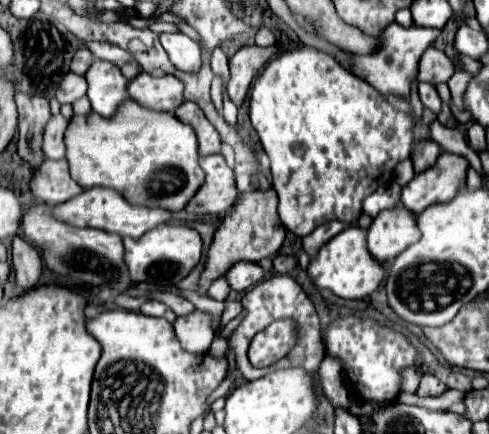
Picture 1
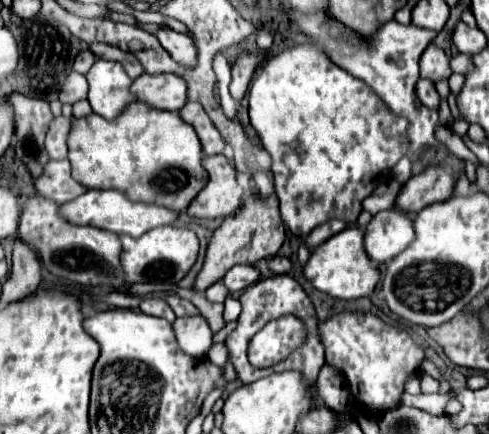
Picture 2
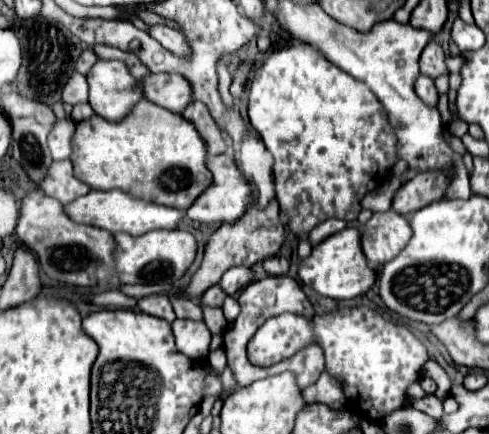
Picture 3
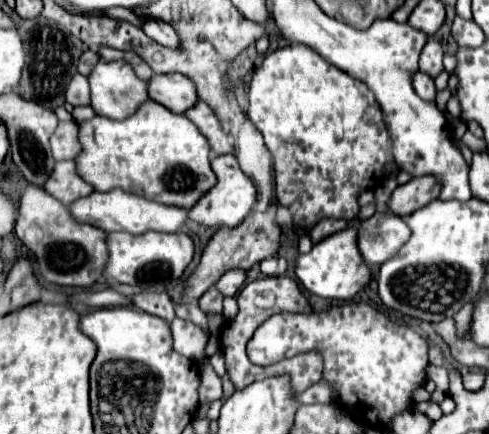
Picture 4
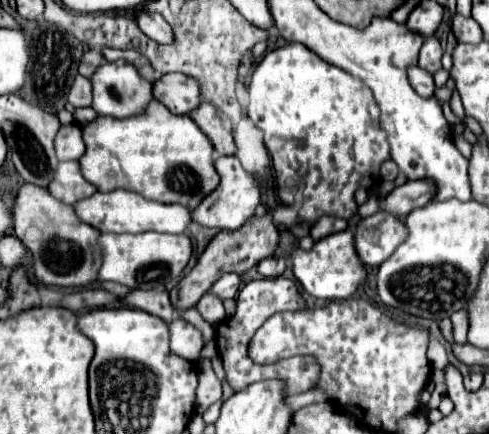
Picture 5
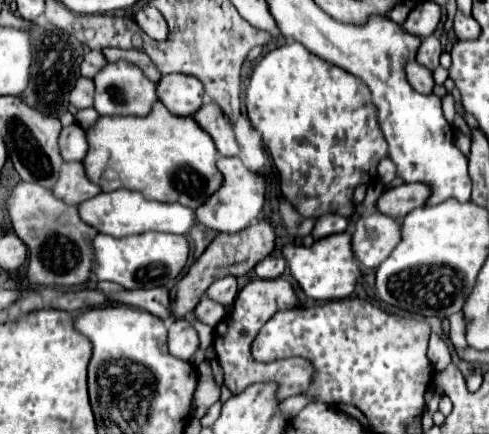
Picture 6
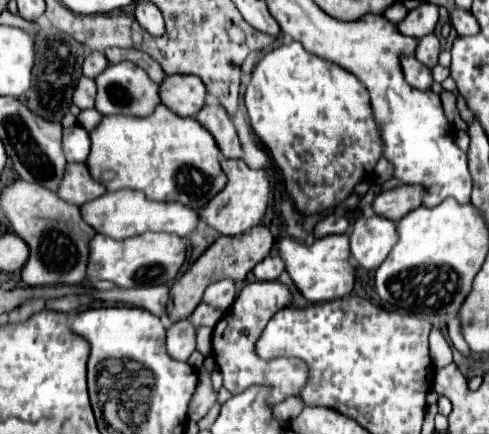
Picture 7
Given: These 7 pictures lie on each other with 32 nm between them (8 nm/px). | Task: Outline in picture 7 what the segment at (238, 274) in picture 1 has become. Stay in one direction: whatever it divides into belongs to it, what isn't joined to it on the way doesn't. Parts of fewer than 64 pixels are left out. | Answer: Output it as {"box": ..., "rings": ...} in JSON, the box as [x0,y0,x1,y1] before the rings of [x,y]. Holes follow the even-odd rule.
{"box":[202,280,236,312],"rings":[[[220,280],[220,282],[214,282],[206,292],[204,292],[204,298],[202,302],[216,308],[216,310],[222,310],[226,312],[232,302],[234,302],[234,296],[236,296],[236,286],[232,280]]]}

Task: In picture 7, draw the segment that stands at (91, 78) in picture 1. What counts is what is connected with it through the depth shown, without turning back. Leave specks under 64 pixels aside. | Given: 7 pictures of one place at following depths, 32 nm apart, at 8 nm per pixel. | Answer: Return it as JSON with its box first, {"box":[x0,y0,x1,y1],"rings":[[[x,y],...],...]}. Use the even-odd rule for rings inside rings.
{"box":[96,62,160,116],"rings":[[[132,62],[110,64],[98,78],[98,96],[96,96],[96,110],[104,116],[108,114],[124,114],[124,116],[150,116],[160,100],[160,84],[150,80],[150,76]]]}

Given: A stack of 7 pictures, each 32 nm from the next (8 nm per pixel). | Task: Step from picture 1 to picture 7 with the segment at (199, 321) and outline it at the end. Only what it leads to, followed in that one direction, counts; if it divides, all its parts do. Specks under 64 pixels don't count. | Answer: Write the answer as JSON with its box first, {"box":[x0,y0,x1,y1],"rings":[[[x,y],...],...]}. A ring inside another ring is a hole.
{"box":[166,320,196,362],"rings":[[[180,320],[168,328],[166,348],[174,360],[186,362],[190,358],[190,354],[196,350],[196,330],[188,320]]]}

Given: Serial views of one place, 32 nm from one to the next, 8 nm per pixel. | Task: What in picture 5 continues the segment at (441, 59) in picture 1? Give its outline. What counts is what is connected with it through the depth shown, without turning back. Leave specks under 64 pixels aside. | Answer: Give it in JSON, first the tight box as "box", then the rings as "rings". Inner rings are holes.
{"box":[418,36,442,74],"rings":[[[430,36],[424,40],[422,48],[420,48],[420,56],[418,56],[418,64],[428,70],[430,74],[434,74],[438,68],[442,68],[440,64],[440,58],[442,58],[442,46],[438,42],[436,36]]]}

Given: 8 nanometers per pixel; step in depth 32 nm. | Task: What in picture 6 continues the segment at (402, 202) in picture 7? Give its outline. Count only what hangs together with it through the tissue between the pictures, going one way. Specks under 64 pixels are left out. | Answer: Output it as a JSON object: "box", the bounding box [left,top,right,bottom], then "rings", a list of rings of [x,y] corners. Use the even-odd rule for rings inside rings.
{"box":[376,184,430,220],"rings":[[[402,184],[382,194],[376,202],[376,210],[386,216],[392,216],[394,220],[402,220],[408,212],[422,206],[428,196],[430,188],[426,184]]]}

